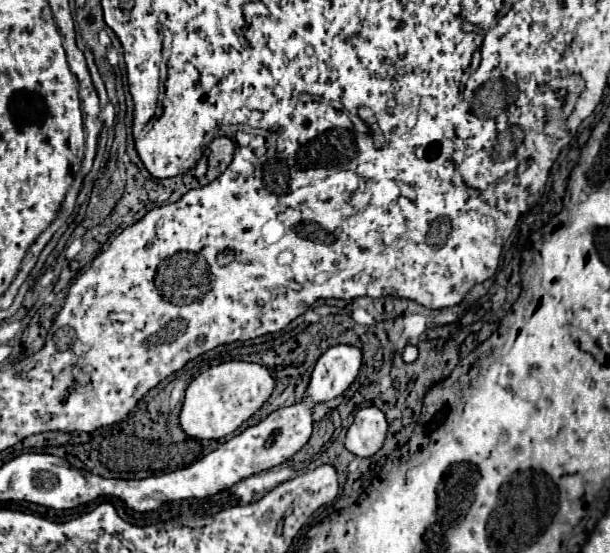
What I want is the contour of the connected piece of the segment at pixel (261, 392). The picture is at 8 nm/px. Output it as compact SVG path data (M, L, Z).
M227 361L191 381L179 413L179 427L193 439L221 439L237 431L273 395L275 379L267 367L247 361Z

